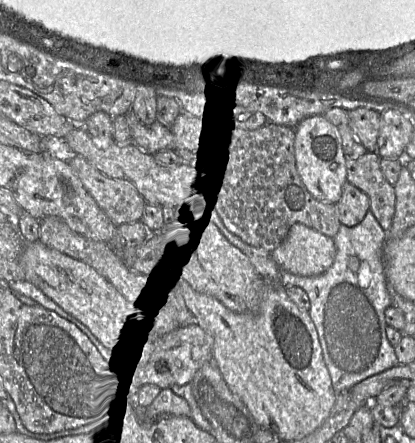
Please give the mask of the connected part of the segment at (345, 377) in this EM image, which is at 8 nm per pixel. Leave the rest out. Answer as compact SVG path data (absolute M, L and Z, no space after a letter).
M369 210L358 225L347 227L341 224L334 237L336 256L324 273L299 276L280 269L279 281L285 287L300 286L309 296L309 314L337 394L398 364L395 346L386 334L385 310L392 304L382 259L386 238L387 232Z

